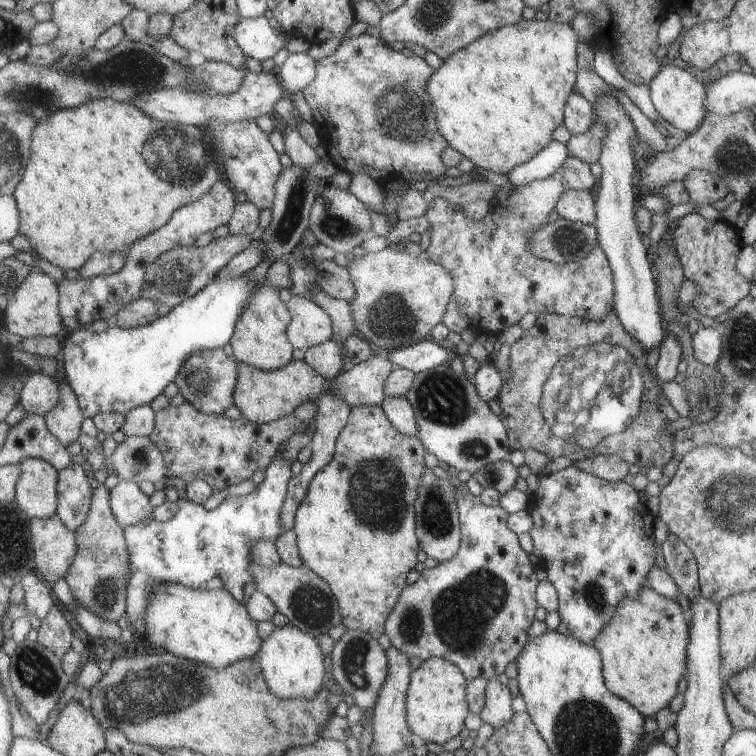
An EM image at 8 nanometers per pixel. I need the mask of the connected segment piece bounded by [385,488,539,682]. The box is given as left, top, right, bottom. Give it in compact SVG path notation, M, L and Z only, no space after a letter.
M455 488L455 502L457 512L459 513L459 522L461 523L461 546L459 552L455 555L455 558L439 563L436 568L425 569L421 573L419 580L416 580L414 584L409 585L403 591L399 597L399 601L395 605L395 609L392 610L391 617L387 619L385 634L390 638L393 647L410 658L416 656L422 659L422 661L433 657L447 659L467 676L469 682L475 680L477 677L490 681L503 674L506 668L526 649L530 641L528 630L532 627L532 622L534 622L534 610L536 610L539 585L536 576L534 576L534 568L532 568L530 556L522 550L518 536L508 527L507 519L509 515L503 507L485 506L482 498L472 495L470 492L464 492L462 488Z

